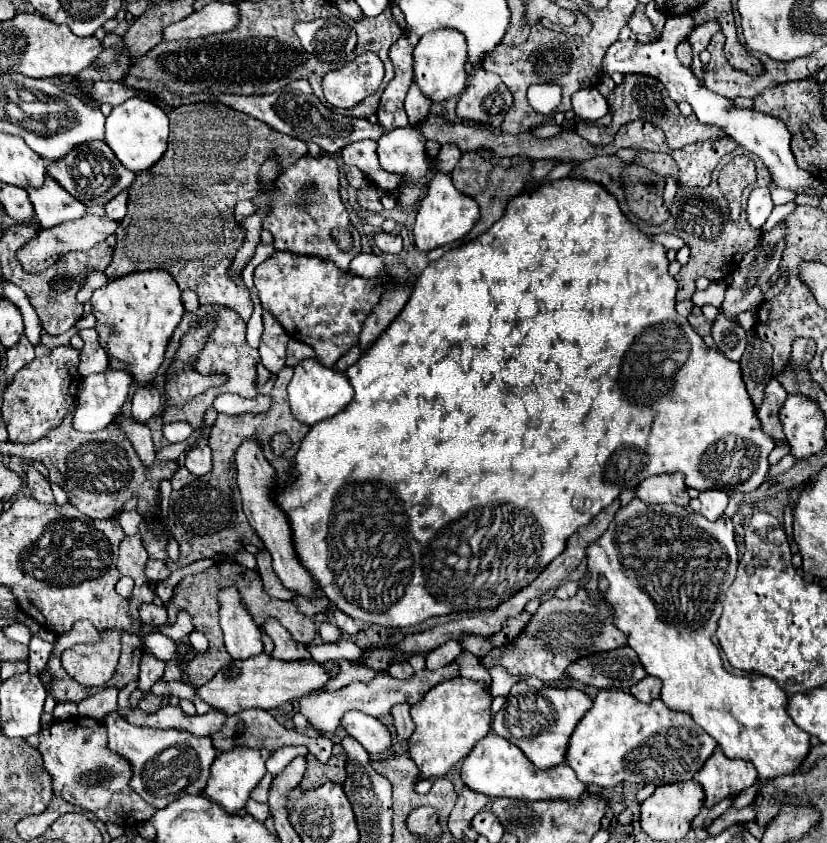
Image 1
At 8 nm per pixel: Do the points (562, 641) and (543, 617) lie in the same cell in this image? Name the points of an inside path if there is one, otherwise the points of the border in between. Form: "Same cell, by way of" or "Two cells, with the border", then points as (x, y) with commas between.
Same cell, by way of (548, 631)

